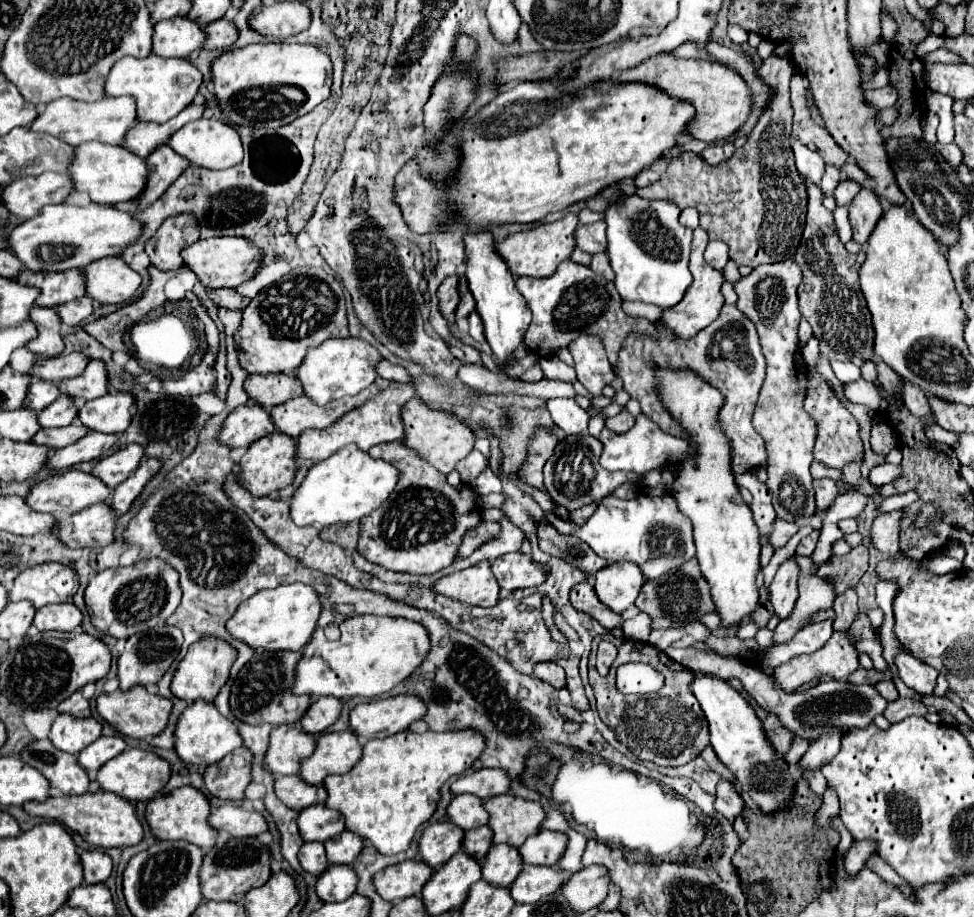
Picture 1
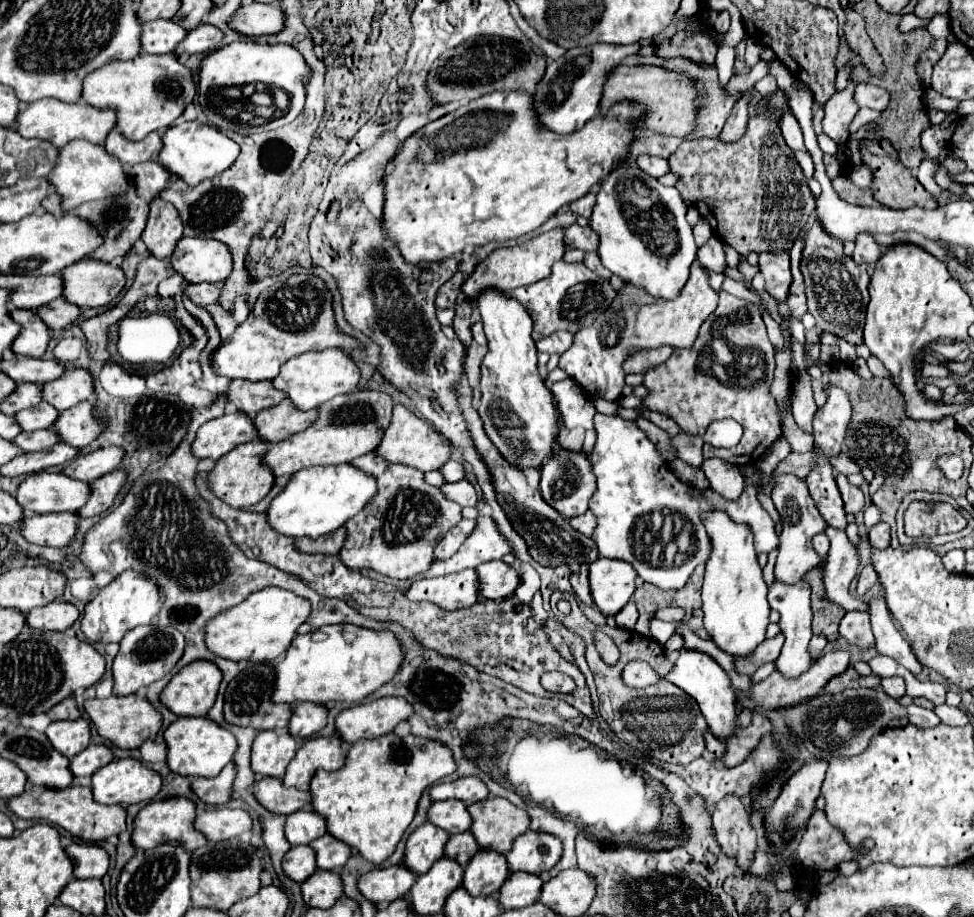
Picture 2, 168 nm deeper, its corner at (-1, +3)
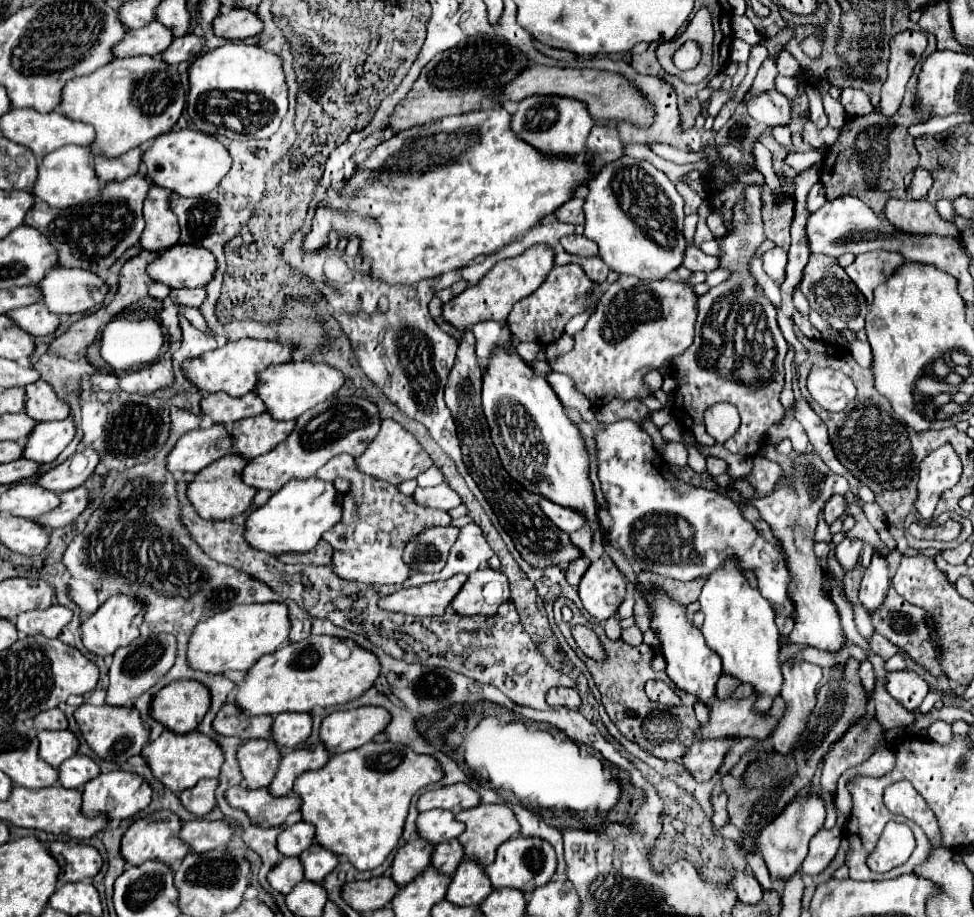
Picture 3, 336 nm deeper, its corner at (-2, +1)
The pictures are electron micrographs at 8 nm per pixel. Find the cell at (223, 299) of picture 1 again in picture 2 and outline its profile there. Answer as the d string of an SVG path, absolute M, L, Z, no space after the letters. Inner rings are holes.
M197 283L197 285L187 285L185 295L195 303L195 305L207 305L215 303L219 299L219 285L211 283Z

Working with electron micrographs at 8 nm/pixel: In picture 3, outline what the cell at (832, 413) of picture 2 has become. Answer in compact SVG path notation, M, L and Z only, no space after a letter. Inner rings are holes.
M814 367L808 377L808 391L826 411L844 411L856 397L856 387L844 373Z

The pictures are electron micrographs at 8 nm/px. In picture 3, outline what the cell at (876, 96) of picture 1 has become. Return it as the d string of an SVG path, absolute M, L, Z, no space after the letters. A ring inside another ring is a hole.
M848 87L848 89L842 89L840 103L844 105L844 109L846 109L852 117L868 115L868 113L872 111L870 97L868 97L862 89L858 89L858 87Z

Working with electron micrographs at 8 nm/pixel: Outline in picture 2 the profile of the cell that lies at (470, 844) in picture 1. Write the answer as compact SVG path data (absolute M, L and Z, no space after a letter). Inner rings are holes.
M469 831L449 837L449 841L445 845L445 857L447 859L455 859L461 867L465 867L469 863L469 859L477 851L479 851L479 845L477 845L477 841L473 839L473 835Z

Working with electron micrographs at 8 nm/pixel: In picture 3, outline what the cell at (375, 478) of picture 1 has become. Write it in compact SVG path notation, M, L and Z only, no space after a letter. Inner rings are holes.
M318 477L288 481L280 491L276 491L268 503L250 513L246 521L246 541L256 549L280 555L288 551L310 551L320 541L322 533L332 529L342 519L342 505L338 501L340 491L332 481L322 481Z

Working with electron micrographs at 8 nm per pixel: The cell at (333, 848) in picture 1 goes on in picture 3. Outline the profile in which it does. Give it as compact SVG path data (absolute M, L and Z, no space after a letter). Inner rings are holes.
M310 845L310 849L300 855L300 859L304 865L304 877L314 883L322 883L324 877L338 865L338 857L322 849L322 845Z

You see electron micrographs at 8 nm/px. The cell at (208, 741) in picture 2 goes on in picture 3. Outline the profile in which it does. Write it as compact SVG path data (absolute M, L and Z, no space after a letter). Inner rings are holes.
M164 731L156 741L148 743L142 749L142 755L148 759L148 765L154 773L154 777L160 779L164 783L164 787L168 787L174 793L194 787L204 777L218 777L220 769L224 765L222 747L214 739L210 739L208 735L204 735L200 731L190 731L184 735Z

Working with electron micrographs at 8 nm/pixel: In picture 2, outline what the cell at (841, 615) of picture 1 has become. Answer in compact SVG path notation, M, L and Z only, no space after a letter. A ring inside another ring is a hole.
M849 611L839 625L839 633L843 639L851 641L853 645L857 645L865 651L875 645L867 611Z

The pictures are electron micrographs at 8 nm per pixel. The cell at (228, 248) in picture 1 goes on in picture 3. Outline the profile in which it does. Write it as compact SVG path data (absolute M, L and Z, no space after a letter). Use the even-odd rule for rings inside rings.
M176 243L152 261L148 273L168 287L206 287L216 271L216 257L200 245Z

